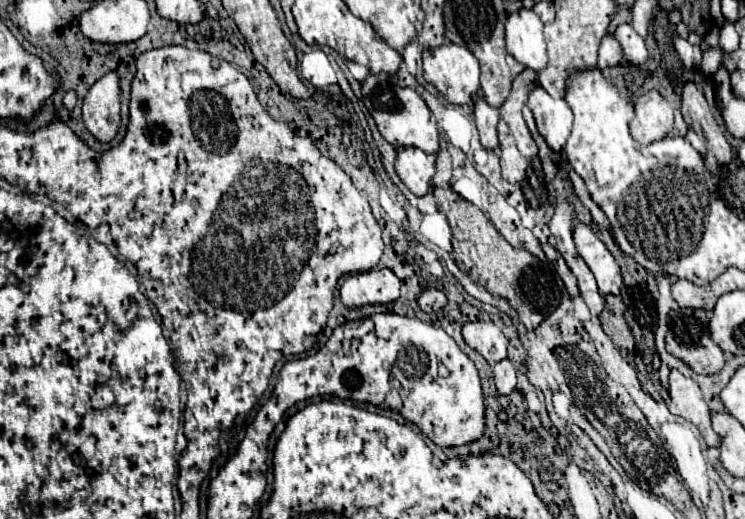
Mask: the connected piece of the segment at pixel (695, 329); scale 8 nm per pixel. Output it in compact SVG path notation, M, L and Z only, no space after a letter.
M679 309L669 315L669 331L665 337L667 351L687 363L693 371L701 375L713 375L719 373L725 367L723 351L713 343L711 331L709 331L709 319L705 311L693 311L693 309Z

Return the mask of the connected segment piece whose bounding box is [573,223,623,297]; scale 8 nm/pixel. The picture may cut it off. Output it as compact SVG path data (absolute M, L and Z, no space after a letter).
M577 223L573 229L573 239L577 245L579 255L587 263L587 267L593 271L599 293L605 295L619 295L623 281L621 281L621 269L615 263L609 249L603 245L603 241L583 223Z

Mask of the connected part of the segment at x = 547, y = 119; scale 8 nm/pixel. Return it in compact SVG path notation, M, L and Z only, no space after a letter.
M537 87L531 91L527 105L533 111L541 137L547 141L551 151L561 153L571 135L573 123L573 113L565 99L553 99L545 89Z

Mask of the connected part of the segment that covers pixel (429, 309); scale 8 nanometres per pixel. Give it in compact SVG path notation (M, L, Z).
M435 287L425 289L423 295L421 295L421 299L419 299L419 307L421 307L425 313L429 313L429 315L435 315L435 313L441 311L445 305L447 305L445 293L439 291L439 289L435 289Z

